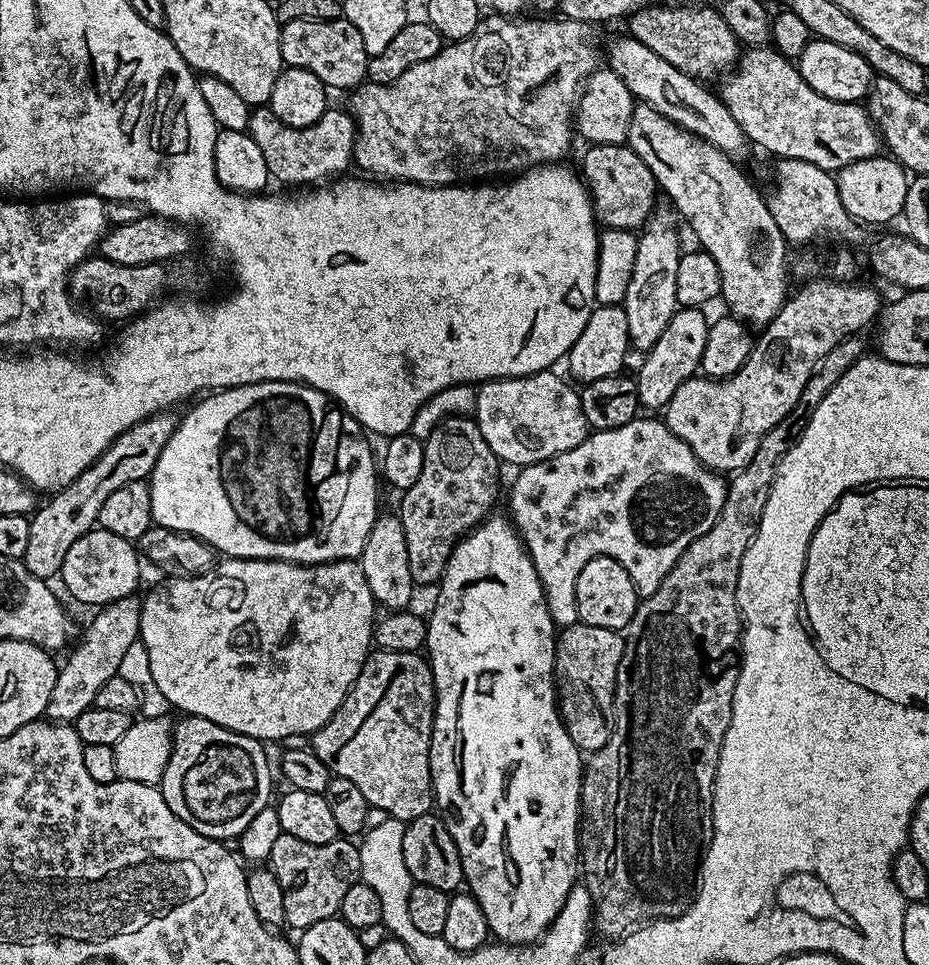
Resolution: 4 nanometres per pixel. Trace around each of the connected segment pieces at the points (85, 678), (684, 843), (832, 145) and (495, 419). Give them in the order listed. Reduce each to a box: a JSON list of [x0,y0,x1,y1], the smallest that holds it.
[[47,594,142,724],[578,334,866,938],[718,47,881,174],[476,370,590,465]]

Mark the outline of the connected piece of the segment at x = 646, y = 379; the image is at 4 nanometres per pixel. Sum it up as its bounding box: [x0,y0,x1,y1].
[634,307,710,410]

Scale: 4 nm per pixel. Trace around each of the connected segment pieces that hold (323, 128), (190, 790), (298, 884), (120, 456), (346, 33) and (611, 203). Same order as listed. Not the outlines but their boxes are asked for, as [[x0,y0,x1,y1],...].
[[246,106,356,186],[158,715,274,842],[270,834,360,930],[23,410,177,581],[280,19,369,90],[582,144,658,232]]

